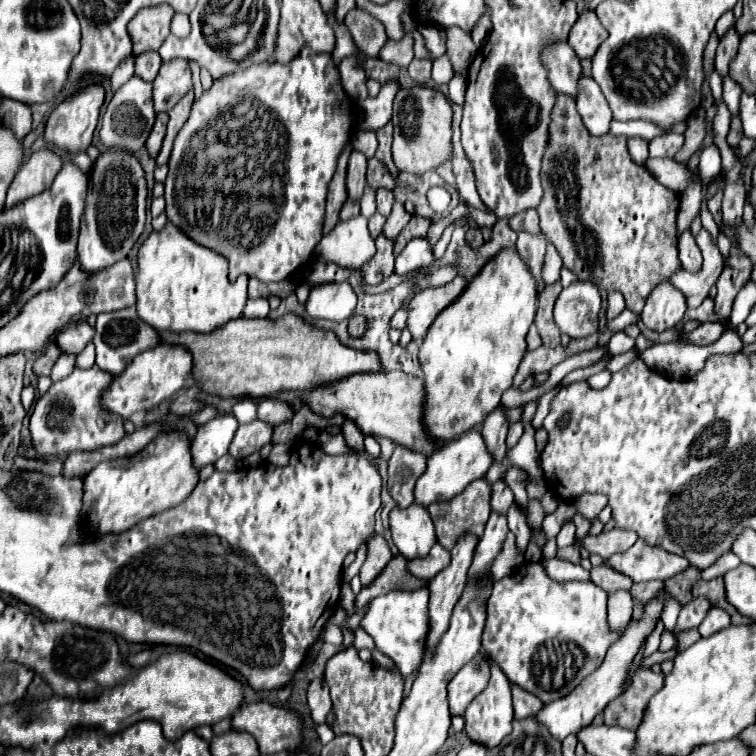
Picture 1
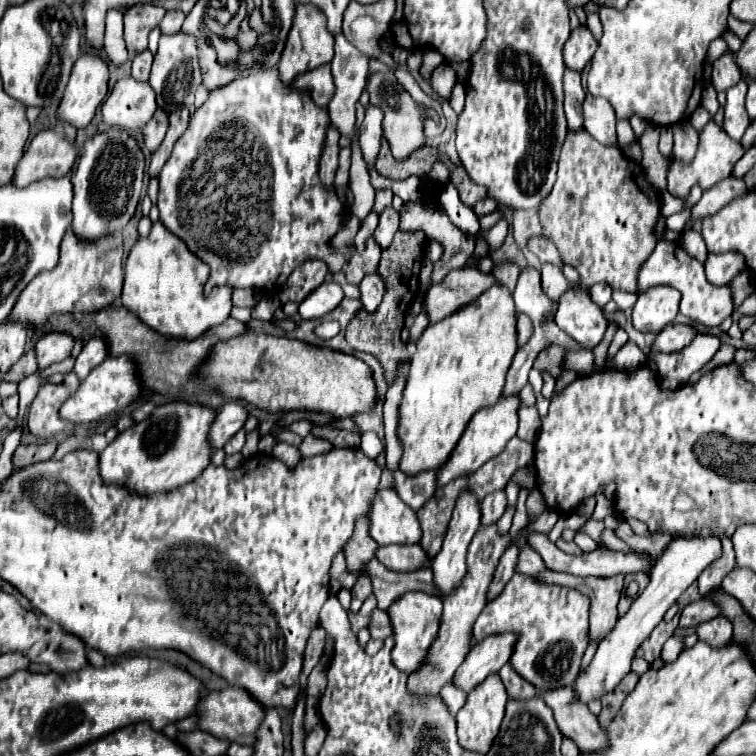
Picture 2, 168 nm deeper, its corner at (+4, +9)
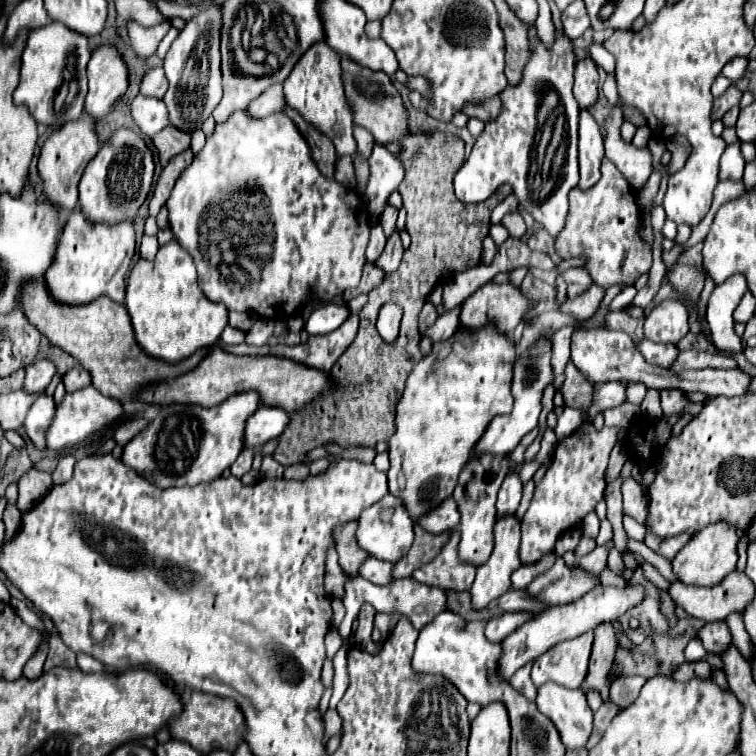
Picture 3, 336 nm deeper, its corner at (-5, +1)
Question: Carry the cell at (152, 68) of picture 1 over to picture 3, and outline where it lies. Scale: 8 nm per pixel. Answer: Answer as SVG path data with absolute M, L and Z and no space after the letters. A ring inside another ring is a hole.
M159 67L159 69L147 71L143 81L141 81L141 95L163 99L165 91L167 91L167 77L165 77L163 69Z

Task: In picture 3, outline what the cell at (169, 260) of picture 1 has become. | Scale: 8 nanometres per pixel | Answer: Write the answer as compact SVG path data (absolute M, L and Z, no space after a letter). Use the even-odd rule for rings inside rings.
M177 241L159 247L155 261L139 259L127 279L127 299L137 345L153 359L179 363L199 349L209 349L227 325L227 309L205 299L197 283L193 259Z

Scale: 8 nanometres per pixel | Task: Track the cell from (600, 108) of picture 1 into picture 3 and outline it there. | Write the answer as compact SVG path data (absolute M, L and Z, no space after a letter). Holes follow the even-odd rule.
M615 107L605 123L605 129L607 129L605 157L625 175L625 179L629 179L629 185L633 189L639 189L653 173L653 157L649 147L637 149L635 145L629 145L621 139L619 135L621 123L623 123L621 111Z

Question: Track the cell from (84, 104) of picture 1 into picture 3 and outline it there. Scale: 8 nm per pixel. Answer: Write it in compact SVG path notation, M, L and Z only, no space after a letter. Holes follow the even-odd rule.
M111 43L99 45L91 53L87 75L89 93L85 99L85 111L93 115L93 119L101 119L127 91L127 65L119 49Z

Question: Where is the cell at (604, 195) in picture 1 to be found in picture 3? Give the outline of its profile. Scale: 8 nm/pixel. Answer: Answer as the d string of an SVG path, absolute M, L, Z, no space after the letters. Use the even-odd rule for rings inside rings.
M603 159L601 163L599 183L587 191L575 187L569 195L569 203L571 207L565 229L555 241L557 253L563 259L579 257L583 251L583 255L587 257L587 273L593 277L593 283L605 289L615 283L633 285L643 273L649 271L653 263L651 247L645 245L637 233L641 219L635 193L631 191L621 171L617 171L613 163L609 163L609 159Z

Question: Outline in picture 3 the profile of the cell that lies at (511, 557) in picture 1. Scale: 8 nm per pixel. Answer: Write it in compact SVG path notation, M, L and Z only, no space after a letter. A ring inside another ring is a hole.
M531 479L531 481L523 487L523 499L521 499L521 505L519 505L519 509L517 509L517 517L519 517L519 519L525 515L525 511L527 511L527 507L529 507L529 503L531 503L533 489L535 489L535 483L533 483L533 479Z

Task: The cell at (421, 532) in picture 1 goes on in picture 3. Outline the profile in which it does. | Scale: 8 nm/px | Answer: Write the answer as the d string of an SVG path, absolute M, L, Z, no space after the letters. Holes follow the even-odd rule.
M385 495L383 499L379 499L361 513L355 537L361 549L365 549L371 557L397 563L397 559L401 559L401 555L405 555L413 543L413 521L409 519L407 511L401 507L399 499L395 499L393 495Z

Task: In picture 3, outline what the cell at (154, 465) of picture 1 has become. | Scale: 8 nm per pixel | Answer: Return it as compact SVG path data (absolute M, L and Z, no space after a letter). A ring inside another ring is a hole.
M241 391L209 409L201 405L169 405L123 447L121 461L163 489L213 481L243 451L245 423L259 403L257 391Z

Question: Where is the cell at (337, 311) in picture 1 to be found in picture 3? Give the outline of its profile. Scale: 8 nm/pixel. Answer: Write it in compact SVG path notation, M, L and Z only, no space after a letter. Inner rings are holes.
M341 303L317 305L311 317L307 319L305 329L309 331L309 335L327 335L339 329L347 321L347 317L349 317L347 305L341 305Z

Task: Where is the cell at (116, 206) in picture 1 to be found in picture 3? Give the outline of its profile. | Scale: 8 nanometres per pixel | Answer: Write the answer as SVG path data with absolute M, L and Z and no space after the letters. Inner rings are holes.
M117 129L83 171L79 183L81 211L87 219L103 223L117 223L135 217L153 185L153 169L153 153L143 137L131 129Z

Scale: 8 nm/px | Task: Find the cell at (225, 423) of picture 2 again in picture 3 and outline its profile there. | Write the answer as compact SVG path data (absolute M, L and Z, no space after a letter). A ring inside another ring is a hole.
M261 405L251 419L247 421L245 429L245 447L249 449L259 449L271 439L277 439L289 423L289 413L279 409L279 407L269 407Z

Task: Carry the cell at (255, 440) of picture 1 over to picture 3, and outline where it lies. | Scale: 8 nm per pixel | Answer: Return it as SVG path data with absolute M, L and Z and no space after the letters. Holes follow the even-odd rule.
M243 449L243 453L231 465L231 475L237 477L237 479L241 479L251 469L251 461L253 461L253 451L251 449Z

